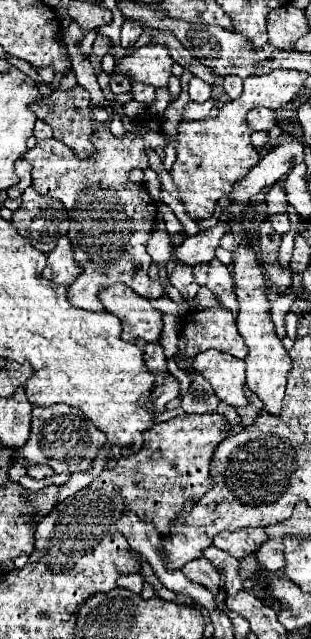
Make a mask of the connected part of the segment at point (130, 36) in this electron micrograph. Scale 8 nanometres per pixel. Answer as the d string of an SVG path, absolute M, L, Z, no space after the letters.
M124 21L120 45L122 45L124 49L130 49L130 47L134 47L134 43L138 41L140 35L142 35L142 29L140 29L138 23L134 23L134 21Z

